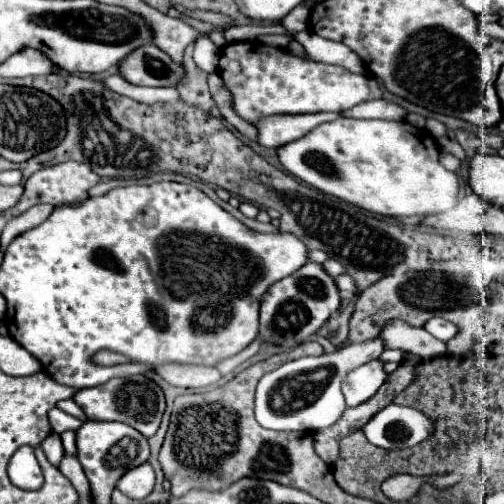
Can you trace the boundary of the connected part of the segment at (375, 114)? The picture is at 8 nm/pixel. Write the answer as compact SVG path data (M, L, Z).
M376 99L376 101L366 101L352 109L346 109L346 111L342 111L342 115L356 117L356 119L404 119L406 111L394 103Z

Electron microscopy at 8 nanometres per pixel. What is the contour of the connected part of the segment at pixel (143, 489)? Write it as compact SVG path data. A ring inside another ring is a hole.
M149 462L130 469L116 485L130 499L144 499L154 489L154 470Z

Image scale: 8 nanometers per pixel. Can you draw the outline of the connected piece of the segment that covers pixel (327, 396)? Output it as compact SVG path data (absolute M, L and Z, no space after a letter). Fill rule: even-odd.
M372 339L366 343L336 349L334 353L288 361L282 367L266 373L256 389L256 421L262 427L274 431L316 431L332 427L346 409L346 401L342 395L344 377L352 369L378 359L382 351L382 341Z

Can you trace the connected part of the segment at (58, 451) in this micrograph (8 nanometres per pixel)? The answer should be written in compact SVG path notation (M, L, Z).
M50 435L48 439L44 439L42 441L42 451L46 453L46 457L48 457L48 461L52 463L52 465L56 465L58 467L58 463L60 463L60 459L64 457L64 449L62 449L62 441L60 441L60 435Z

